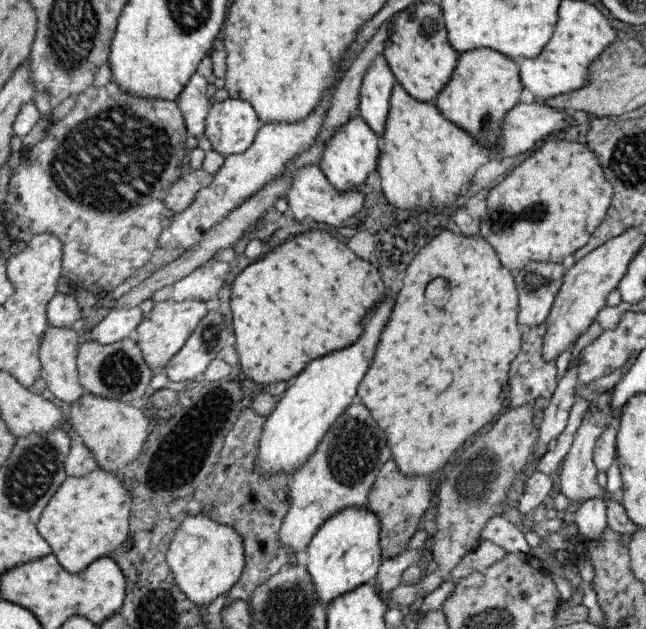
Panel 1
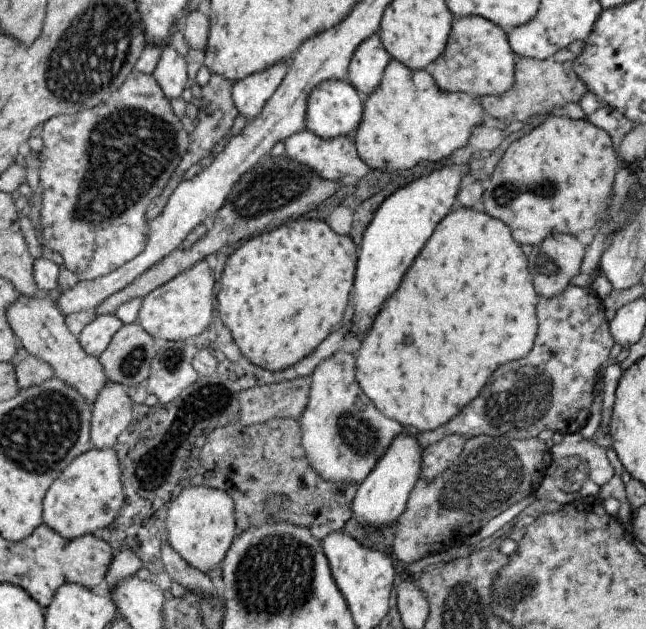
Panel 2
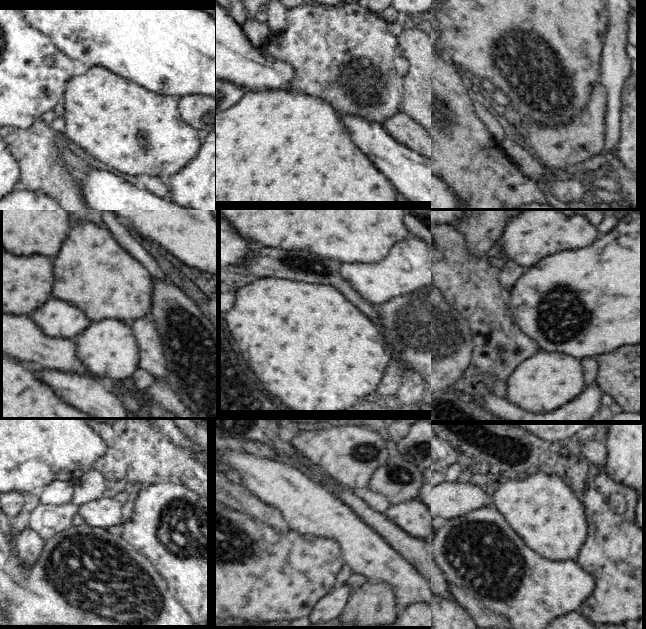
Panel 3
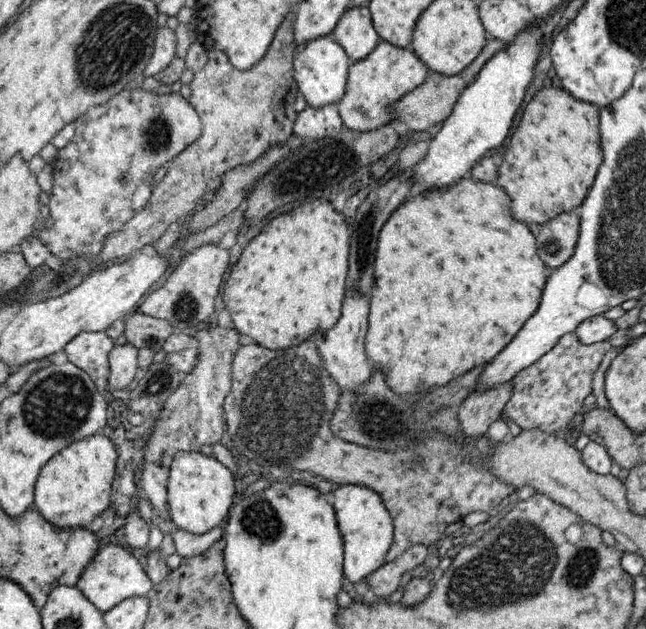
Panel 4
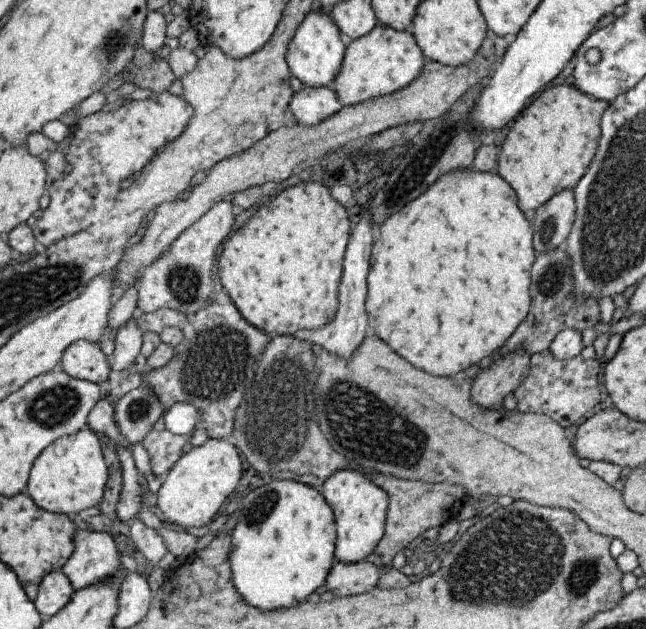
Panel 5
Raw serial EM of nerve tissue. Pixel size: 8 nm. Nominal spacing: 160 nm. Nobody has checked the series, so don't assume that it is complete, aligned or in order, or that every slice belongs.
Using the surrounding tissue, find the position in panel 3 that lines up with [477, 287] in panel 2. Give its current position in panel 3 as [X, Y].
[262, 155]

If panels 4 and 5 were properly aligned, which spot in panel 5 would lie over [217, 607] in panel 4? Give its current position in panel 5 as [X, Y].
[213, 613]

